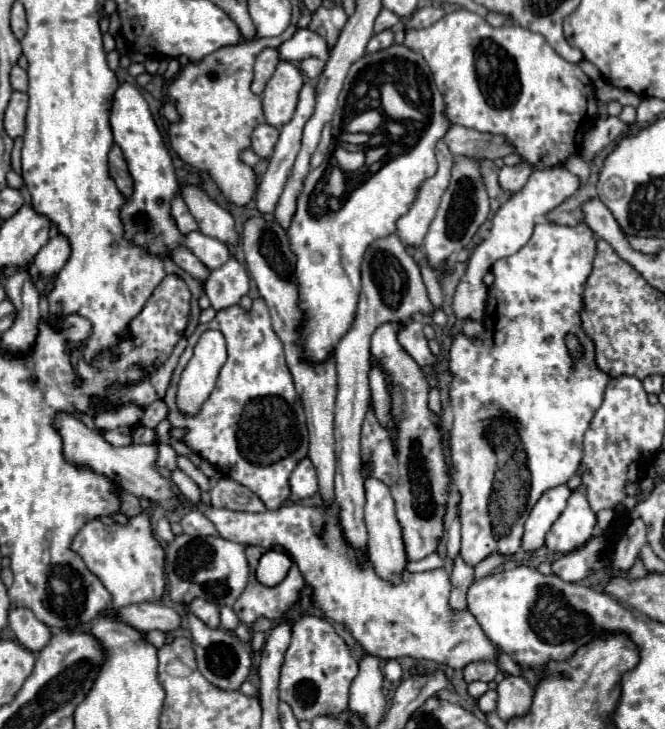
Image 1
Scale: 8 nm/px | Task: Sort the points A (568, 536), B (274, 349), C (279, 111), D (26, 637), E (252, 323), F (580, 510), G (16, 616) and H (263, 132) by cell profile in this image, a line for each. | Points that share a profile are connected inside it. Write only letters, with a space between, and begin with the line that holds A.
A F
B E
C
D G
H

